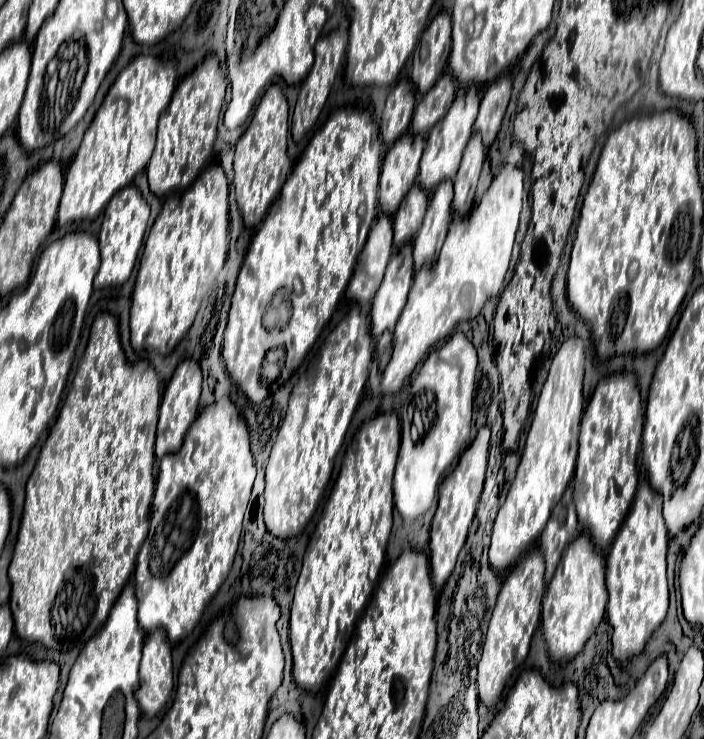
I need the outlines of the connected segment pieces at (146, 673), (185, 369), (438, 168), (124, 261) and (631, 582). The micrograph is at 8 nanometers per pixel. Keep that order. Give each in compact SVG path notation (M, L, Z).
M163 629L147 635L139 667L139 689L135 691L143 717L153 719L169 701L173 691L171 645Z
M185 359L177 365L173 377L169 379L161 409L159 409L159 425L157 425L157 441L155 441L155 457L161 459L165 453L175 453L179 449L183 435L187 433L191 421L195 421L199 411L199 395L201 395L201 367L197 361Z
M469 85L463 93L463 99L455 99L451 109L447 111L447 115L443 117L443 121L439 121L431 133L427 135L427 145L423 151L423 161L421 161L421 169L419 169L419 183L423 189L433 191L439 181L443 179L453 179L463 155L463 149L473 133L473 123L477 117L477 109L479 109L479 89L475 85Z
M127 185L121 189L107 205L103 225L99 231L99 249L101 249L101 267L95 275L93 285L95 287L111 287L111 285L123 285L137 261L137 253L143 243L143 235L147 229L149 219L149 205L145 203L143 195L135 185Z
M647 481L637 487L631 503L631 513L623 521L621 531L607 555L607 619L613 627L613 657L617 661L627 661L639 655L651 637L651 633L661 625L669 607L669 587L667 587L667 527L661 517L661 499L651 489Z

